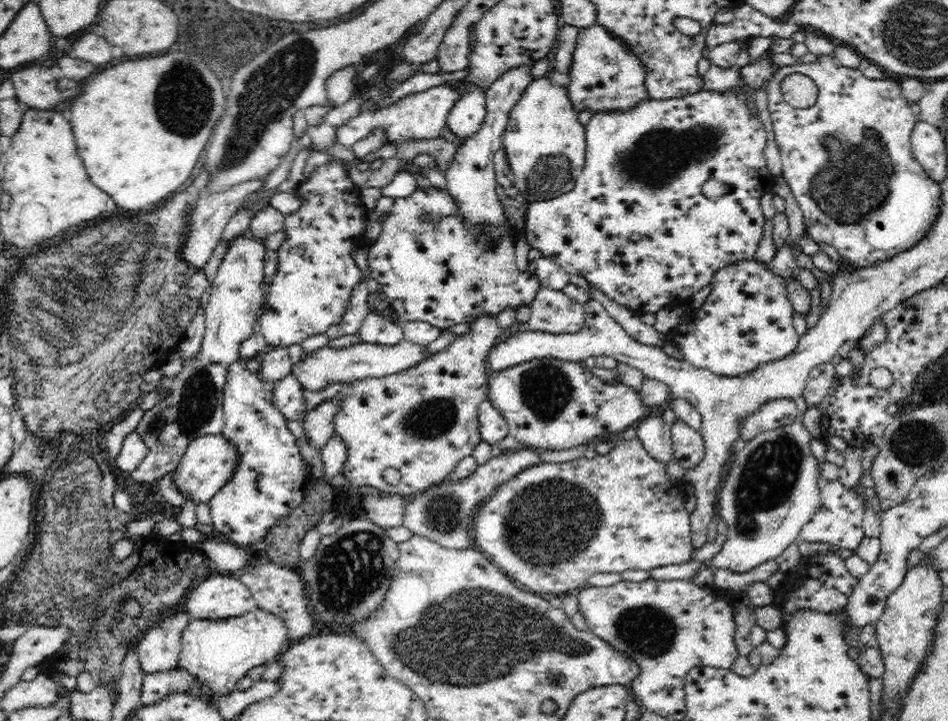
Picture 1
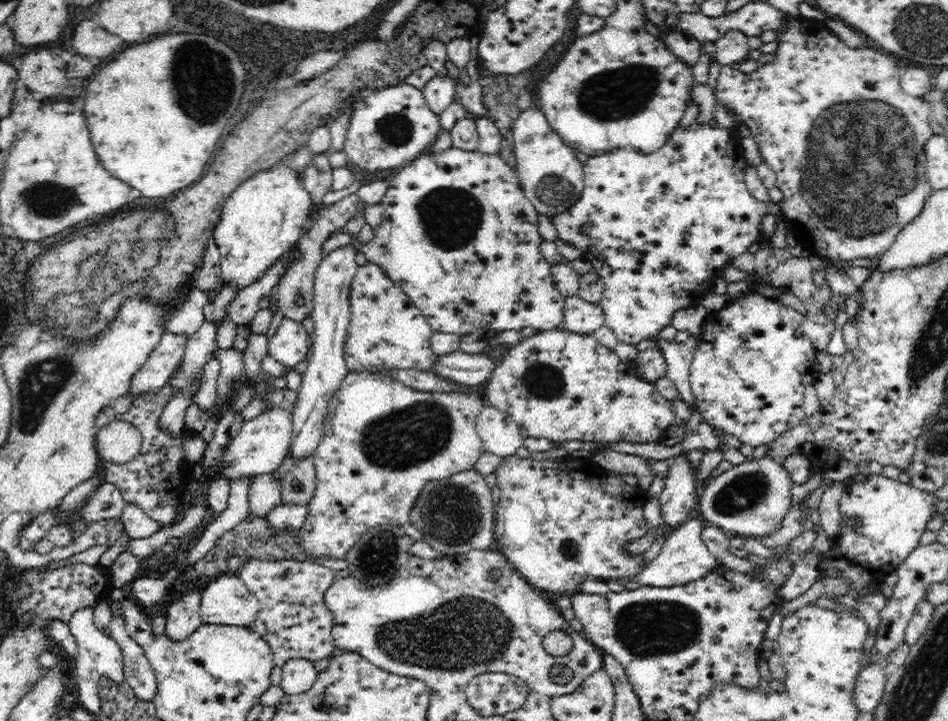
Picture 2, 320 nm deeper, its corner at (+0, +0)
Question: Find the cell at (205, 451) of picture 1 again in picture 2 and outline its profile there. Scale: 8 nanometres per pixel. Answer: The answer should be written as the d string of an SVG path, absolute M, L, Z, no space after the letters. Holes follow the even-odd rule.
M286 406L264 410L241 426L238 436L227 446L223 464L225 467L214 478L236 480L238 476L256 476L278 469L288 452L293 435L293 413Z

